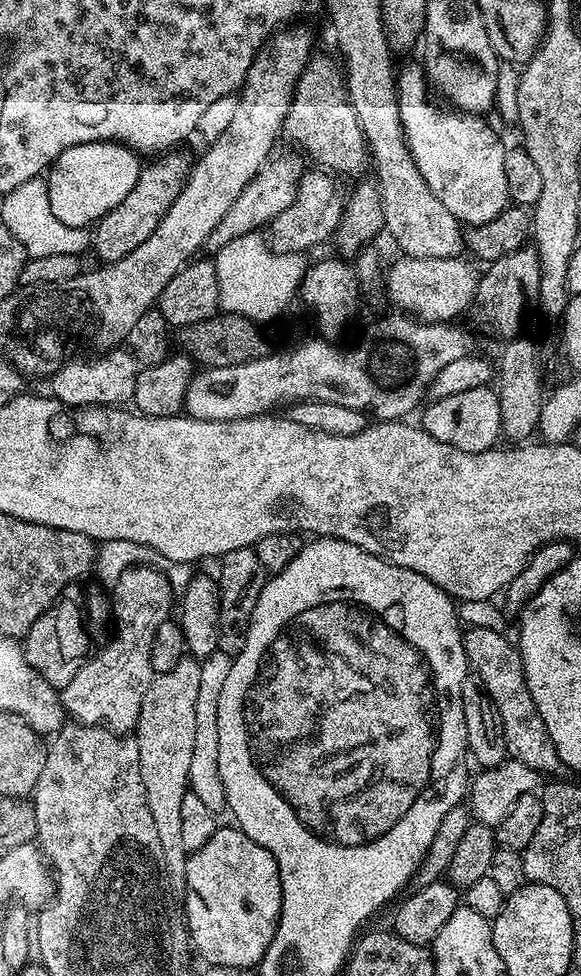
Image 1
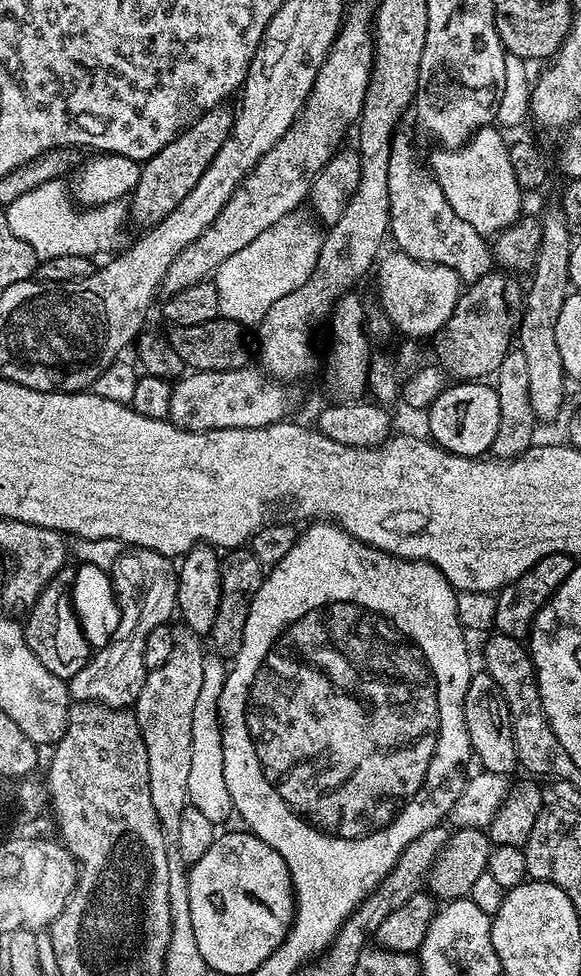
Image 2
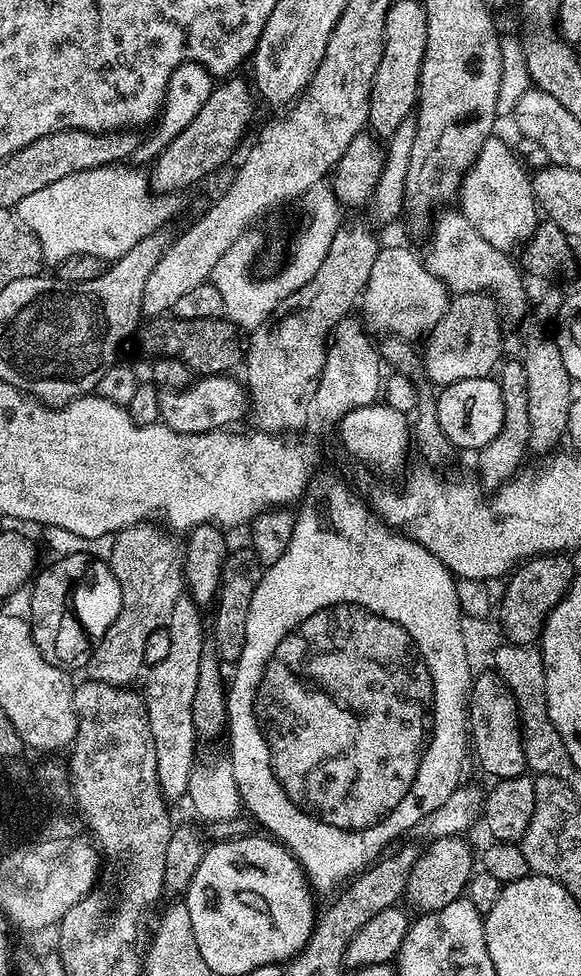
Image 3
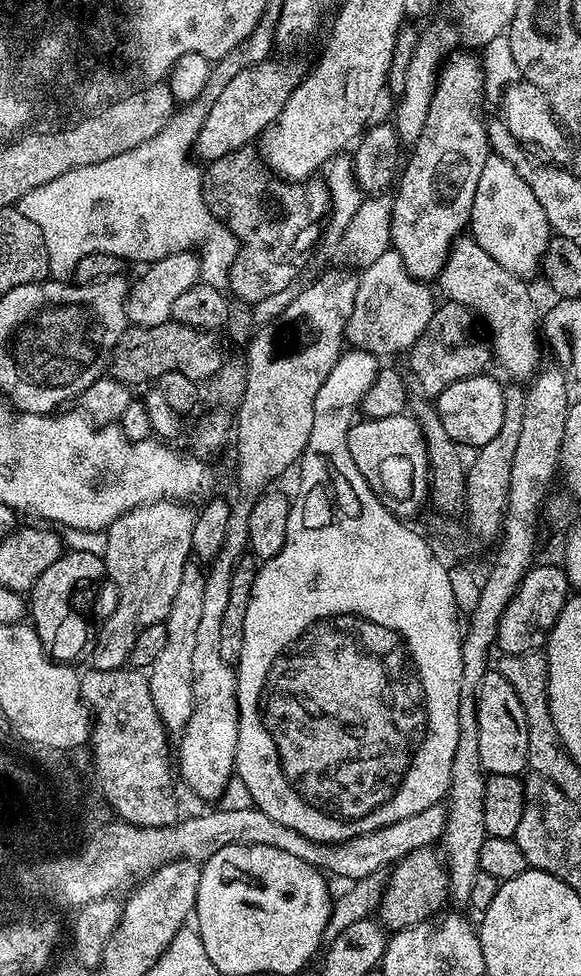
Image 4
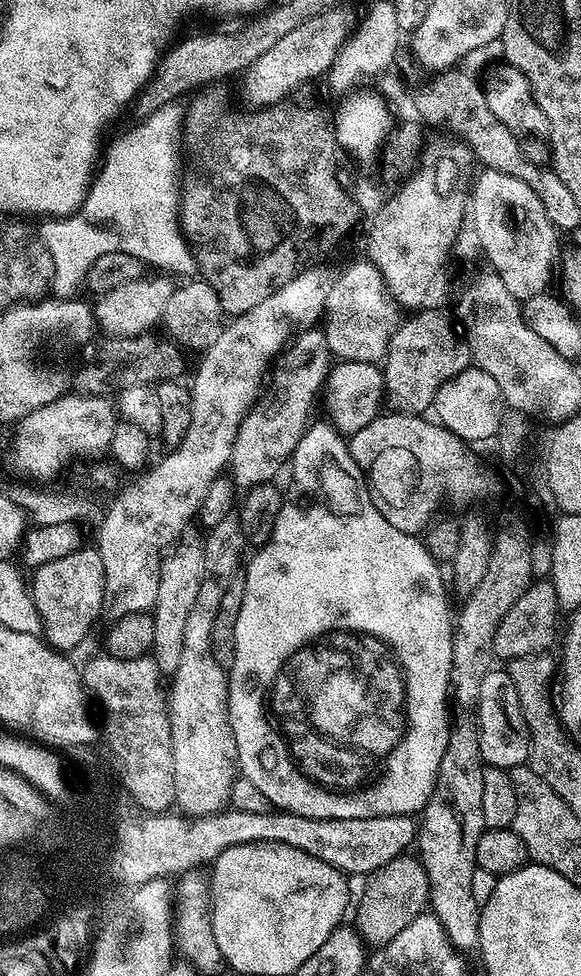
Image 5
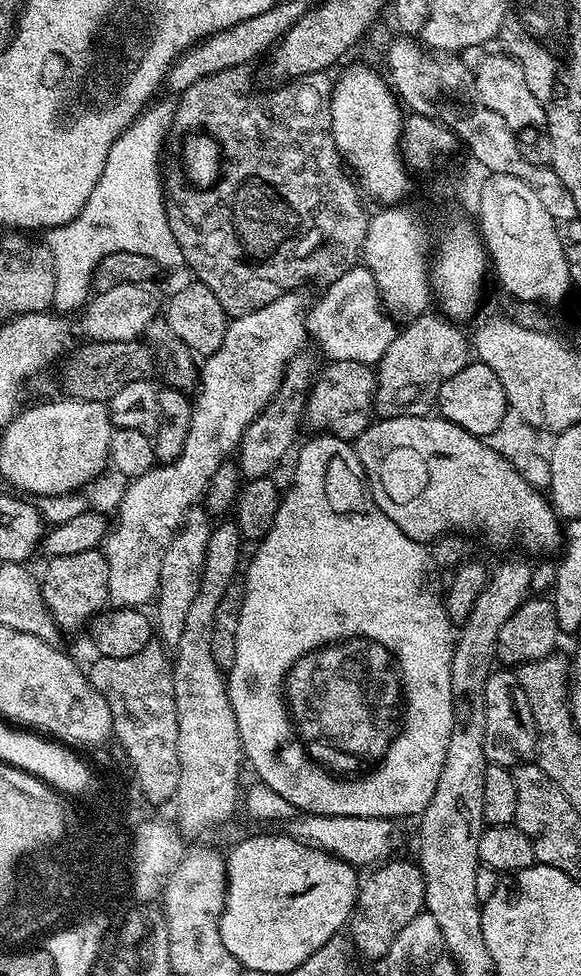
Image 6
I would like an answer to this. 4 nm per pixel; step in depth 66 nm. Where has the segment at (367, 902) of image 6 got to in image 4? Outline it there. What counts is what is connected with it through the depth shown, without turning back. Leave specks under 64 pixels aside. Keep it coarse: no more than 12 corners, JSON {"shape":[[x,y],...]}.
{"shape":[[435,847],[393,864],[378,919],[397,932],[439,913],[448,870]]}

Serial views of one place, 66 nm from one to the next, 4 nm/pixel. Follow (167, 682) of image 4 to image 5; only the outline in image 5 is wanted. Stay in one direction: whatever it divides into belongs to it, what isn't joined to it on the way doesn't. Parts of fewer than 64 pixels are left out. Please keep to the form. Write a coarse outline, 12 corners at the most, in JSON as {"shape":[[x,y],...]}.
{"shape":[[183,544],[160,570],[150,656],[175,674],[202,574],[203,547]]}

